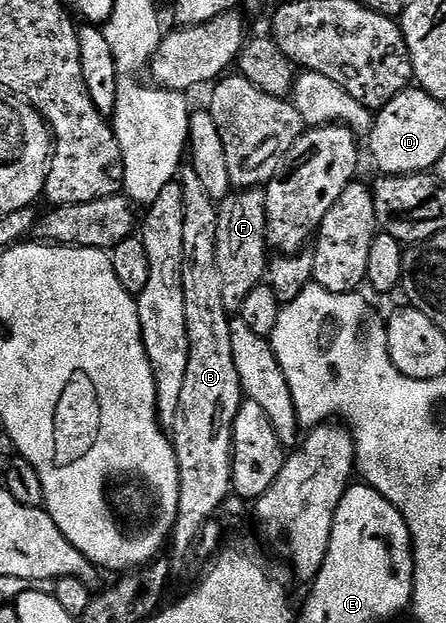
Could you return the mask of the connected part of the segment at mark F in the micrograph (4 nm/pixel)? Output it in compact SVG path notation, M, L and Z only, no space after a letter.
M240 189L230 193L218 203L218 277L222 277L222 305L229 313L239 313L246 297L265 282L270 258L268 246L268 218L266 217L266 197L260 189Z

